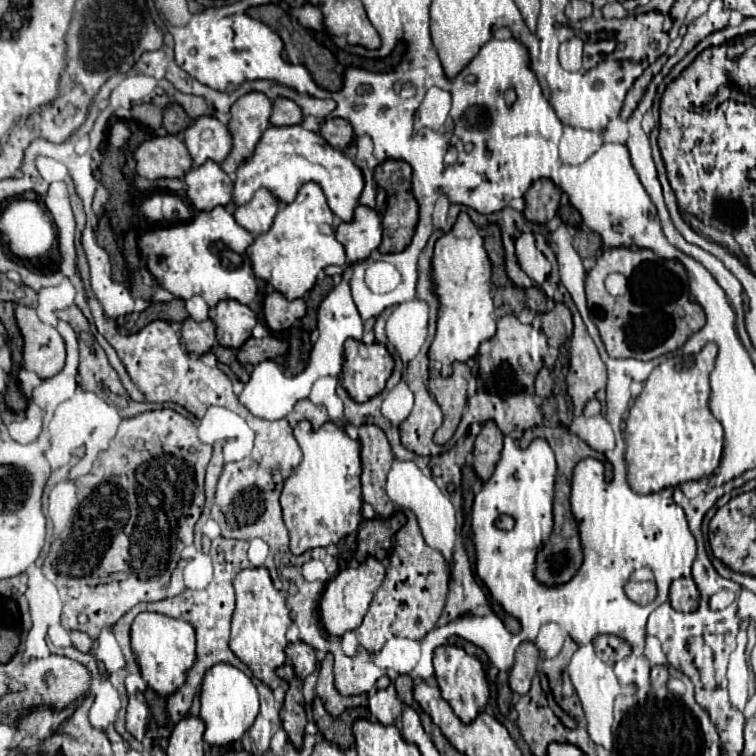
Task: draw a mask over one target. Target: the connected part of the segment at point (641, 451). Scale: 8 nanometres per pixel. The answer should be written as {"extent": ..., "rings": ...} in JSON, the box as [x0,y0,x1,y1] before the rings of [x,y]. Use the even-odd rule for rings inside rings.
{"extent":[625,344,723,494],"rings":[[[705,344],[701,352],[693,356],[671,356],[661,362],[651,376],[643,384],[643,392],[635,398],[633,406],[629,408],[629,416],[625,420],[625,464],[627,464],[627,480],[631,478],[631,488],[639,494],[659,492],[663,488],[679,486],[689,480],[701,480],[711,476],[721,460],[723,448],[723,426],[715,420],[709,410],[709,374],[713,370],[717,356],[715,344]]]}

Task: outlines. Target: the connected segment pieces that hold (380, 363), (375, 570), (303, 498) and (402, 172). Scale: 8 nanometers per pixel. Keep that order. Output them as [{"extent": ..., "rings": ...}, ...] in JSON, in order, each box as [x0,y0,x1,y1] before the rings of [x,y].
[{"extent":[341,340,393,402],"rings":[[[359,340],[345,342],[341,384],[355,402],[367,402],[373,394],[379,394],[391,372],[393,356],[385,344],[367,346]]]},{"extent":[319,556,385,636],"rings":[[[369,556],[357,568],[345,568],[345,570],[341,570],[327,584],[327,588],[325,588],[323,596],[321,596],[319,608],[321,608],[321,620],[323,620],[325,630],[329,634],[333,634],[333,636],[343,636],[349,630],[359,628],[361,622],[363,622],[363,616],[365,616],[365,612],[367,612],[367,608],[369,608],[369,604],[371,604],[371,600],[375,596],[375,590],[381,586],[383,578],[385,578],[385,568],[373,556]]]},{"extent":[281,422,361,556],"rings":[[[299,422],[293,430],[301,450],[303,450],[303,460],[297,468],[297,472],[293,476],[289,476],[285,480],[283,492],[281,492],[281,508],[283,508],[283,520],[289,528],[289,536],[291,536],[291,552],[295,556],[303,554],[305,550],[317,548],[317,546],[329,546],[329,544],[337,544],[343,536],[347,536],[349,532],[357,530],[361,518],[361,446],[357,440],[351,440],[345,430],[341,430],[337,424],[333,422],[325,422],[319,430],[313,430],[309,426],[309,422]]]},{"extent":[375,160,419,252],"rings":[[[385,160],[375,168],[375,182],[387,192],[387,208],[381,220],[383,242],[379,246],[379,252],[401,252],[411,242],[419,216],[419,206],[411,190],[411,166],[405,160]]]}]

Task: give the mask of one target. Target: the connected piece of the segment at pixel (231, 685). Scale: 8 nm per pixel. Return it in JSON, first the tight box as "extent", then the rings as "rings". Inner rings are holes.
{"extent":[199,664,259,746],"rings":[[[215,664],[211,666],[201,682],[201,692],[199,692],[199,718],[205,722],[205,742],[213,746],[227,746],[231,742],[237,742],[249,726],[257,718],[259,710],[259,694],[247,674],[243,674],[239,668],[231,664]]]}

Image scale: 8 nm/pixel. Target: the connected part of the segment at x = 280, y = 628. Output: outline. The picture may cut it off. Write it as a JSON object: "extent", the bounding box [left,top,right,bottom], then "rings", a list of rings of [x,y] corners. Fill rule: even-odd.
{"extent":[229,568,291,690],"rings":[[[267,568],[241,570],[235,576],[233,586],[237,594],[237,608],[233,614],[229,648],[243,664],[247,664],[253,676],[257,676],[271,690],[275,690],[277,686],[281,686],[275,668],[279,668],[285,662],[285,646],[287,646],[285,634],[291,624],[289,608],[285,604],[285,594],[281,590],[275,590]]]}

